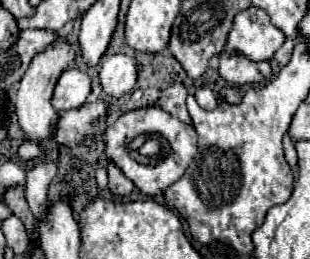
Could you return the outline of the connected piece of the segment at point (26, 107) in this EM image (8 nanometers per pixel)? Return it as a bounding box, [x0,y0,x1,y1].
[16,40,76,162]

